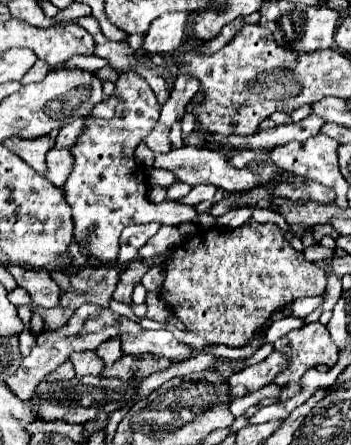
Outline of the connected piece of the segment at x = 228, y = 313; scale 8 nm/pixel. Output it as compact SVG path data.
M255 220L245 222L239 228L213 228L205 230L205 242L189 238L165 260L165 282L161 296L173 310L173 314L191 330L197 330L209 344L225 346L245 346L253 340L255 332L271 318L273 312L285 308L295 298L301 296L321 296L327 286L325 272L315 264L305 260L303 252L295 250L283 236L277 224L259 224Z

